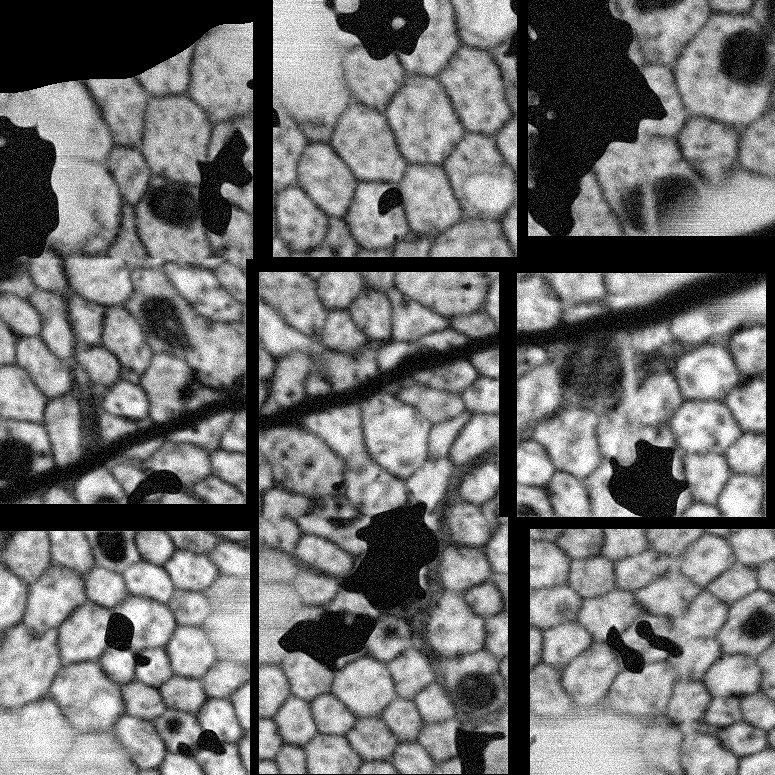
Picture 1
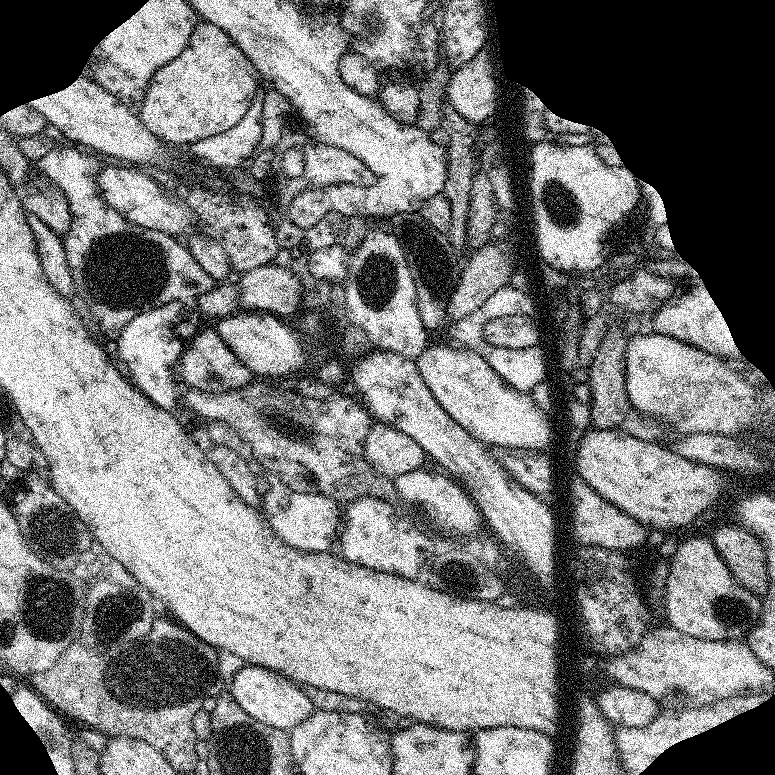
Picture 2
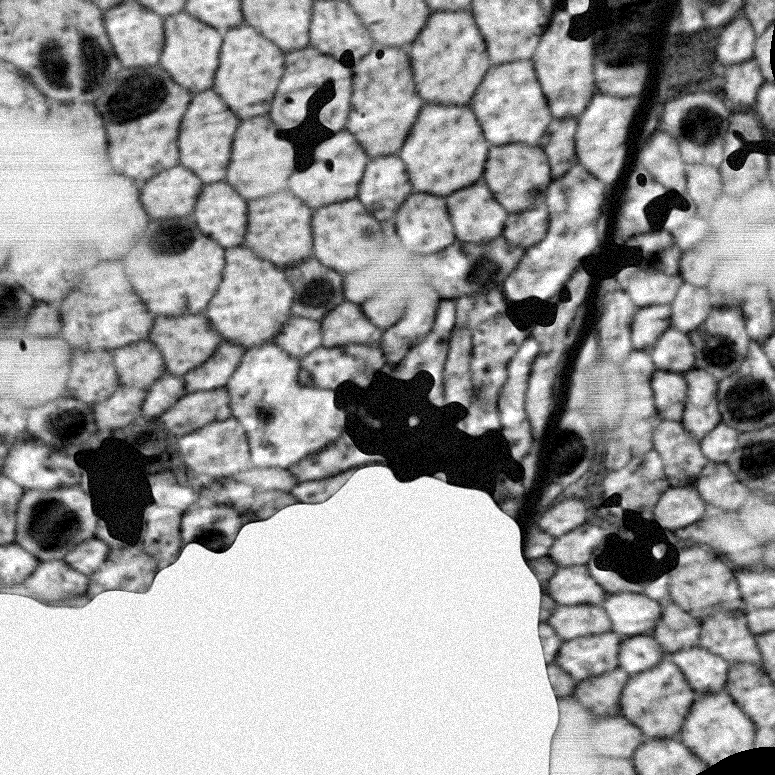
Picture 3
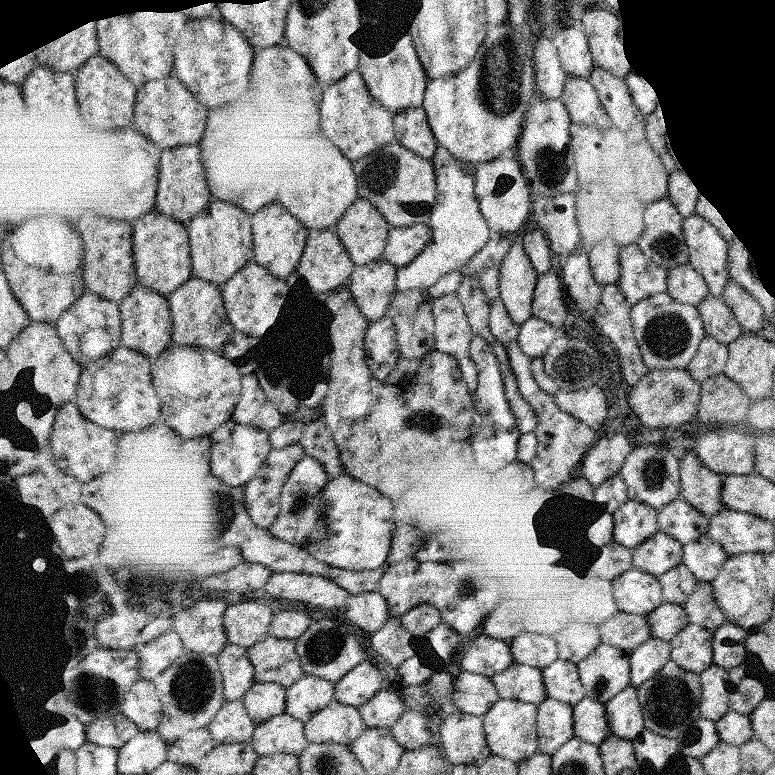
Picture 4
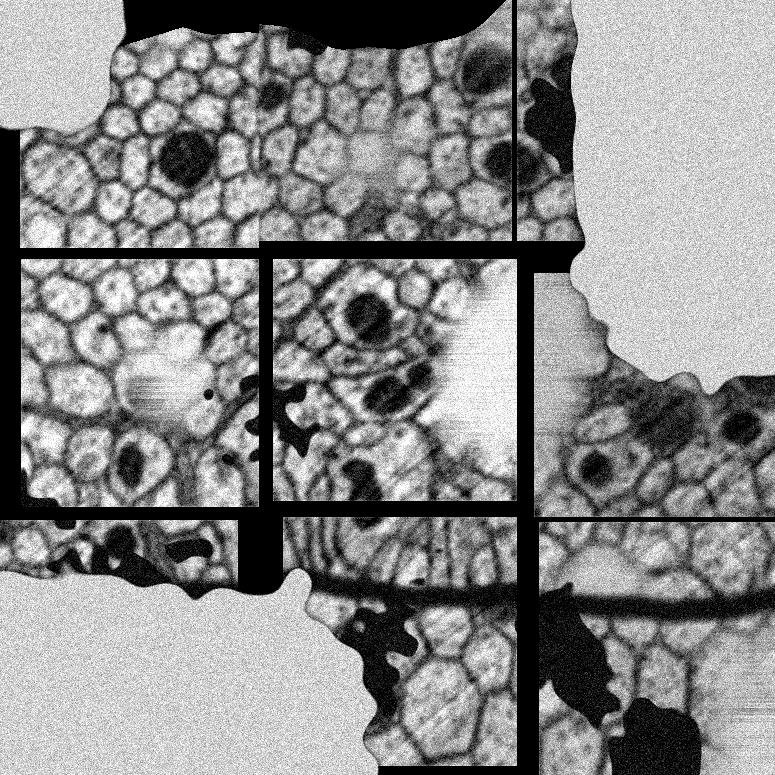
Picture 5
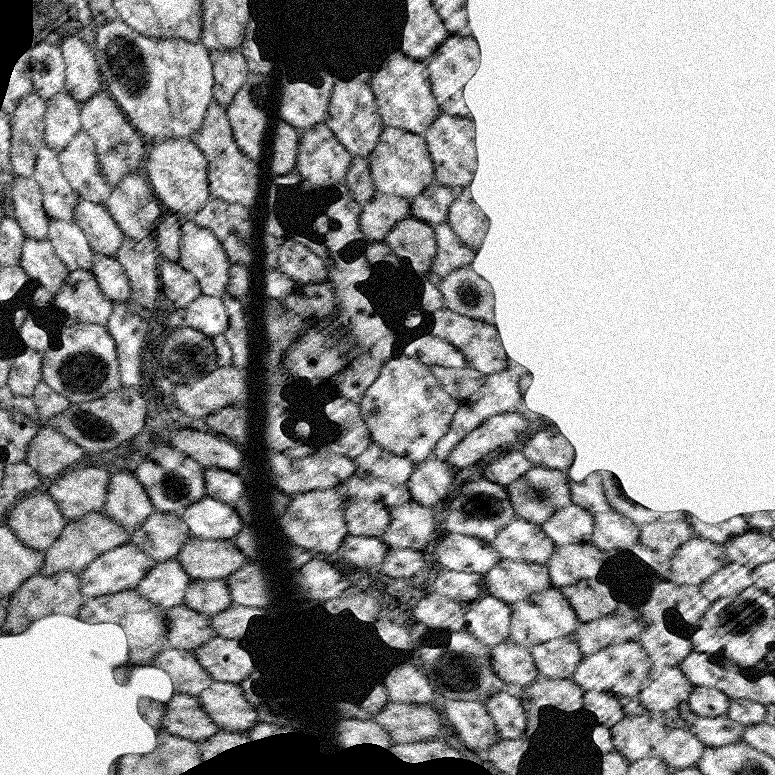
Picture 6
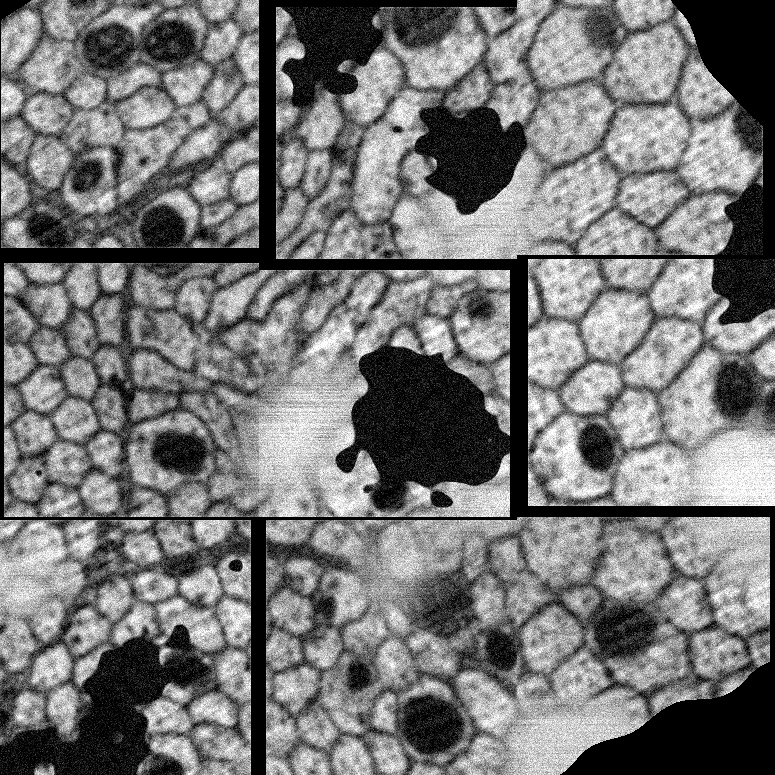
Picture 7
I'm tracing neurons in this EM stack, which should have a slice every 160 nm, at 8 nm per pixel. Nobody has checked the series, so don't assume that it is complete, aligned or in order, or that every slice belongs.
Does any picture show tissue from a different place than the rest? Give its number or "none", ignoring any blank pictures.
2

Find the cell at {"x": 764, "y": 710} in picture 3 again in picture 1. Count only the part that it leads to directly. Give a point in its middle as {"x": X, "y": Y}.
{"x": 20, "y": 668}

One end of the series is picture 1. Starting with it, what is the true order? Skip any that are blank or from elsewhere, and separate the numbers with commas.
1, 6, 4, 5, 7, 3

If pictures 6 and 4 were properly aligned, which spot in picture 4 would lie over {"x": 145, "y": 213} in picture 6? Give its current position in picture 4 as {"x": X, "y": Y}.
{"x": 549, "y": 215}

